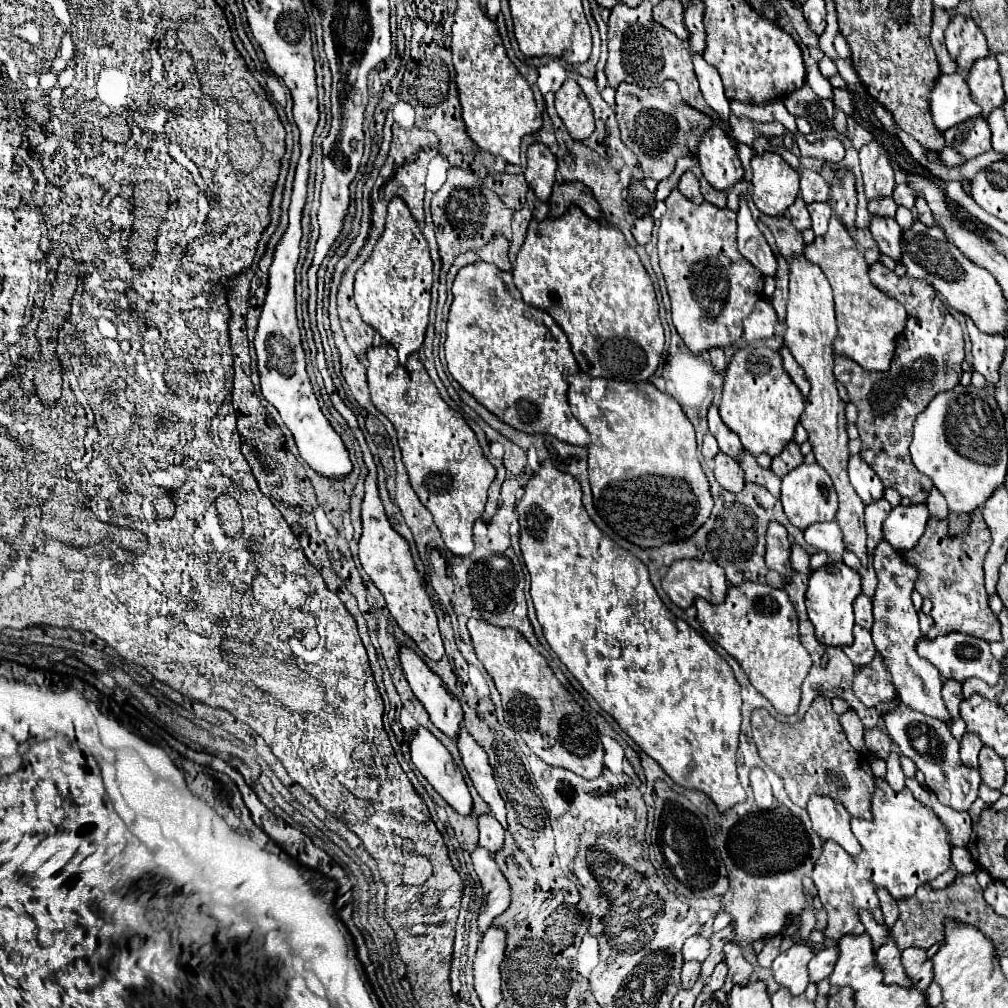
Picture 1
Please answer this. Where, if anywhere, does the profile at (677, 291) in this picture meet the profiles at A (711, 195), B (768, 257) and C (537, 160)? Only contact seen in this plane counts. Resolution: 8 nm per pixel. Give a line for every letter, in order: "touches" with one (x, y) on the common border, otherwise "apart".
A: touches (714, 205)
B: touches (741, 253)
C: apart

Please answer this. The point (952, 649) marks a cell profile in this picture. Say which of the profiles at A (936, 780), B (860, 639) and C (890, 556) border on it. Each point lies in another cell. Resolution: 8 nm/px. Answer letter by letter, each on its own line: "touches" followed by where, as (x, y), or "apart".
A: apart
B: apart
C: touches (928, 660)

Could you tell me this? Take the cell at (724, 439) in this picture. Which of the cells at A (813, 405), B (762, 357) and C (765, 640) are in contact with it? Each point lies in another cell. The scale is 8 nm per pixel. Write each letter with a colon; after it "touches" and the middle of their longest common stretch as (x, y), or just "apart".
A: apart
B: touches (729, 427)
C: apart

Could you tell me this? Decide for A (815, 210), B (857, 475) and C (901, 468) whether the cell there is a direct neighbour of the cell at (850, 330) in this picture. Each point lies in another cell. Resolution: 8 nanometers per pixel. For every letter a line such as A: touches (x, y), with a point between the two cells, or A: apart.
A: touches (827, 228)
B: apart
C: touches (896, 338)

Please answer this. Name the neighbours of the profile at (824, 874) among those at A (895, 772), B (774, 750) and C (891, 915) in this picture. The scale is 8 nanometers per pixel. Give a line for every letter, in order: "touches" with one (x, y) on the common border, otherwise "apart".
A: touches (892, 786)
B: touches (871, 805)
C: touches (887, 890)

